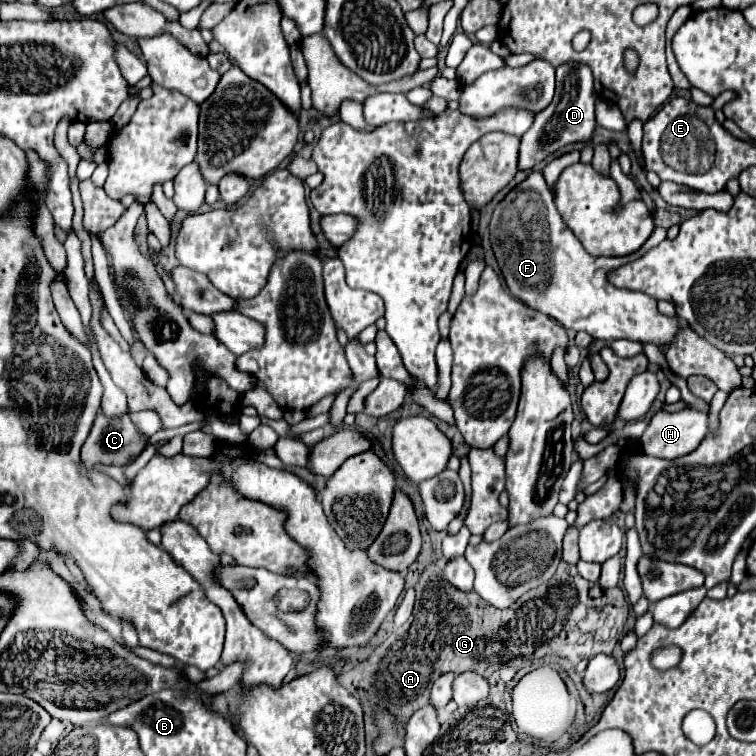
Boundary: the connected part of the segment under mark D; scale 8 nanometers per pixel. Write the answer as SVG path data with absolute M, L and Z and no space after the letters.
M563 64L563 68L557 68L557 90L553 102L535 116L531 128L521 136L519 170L531 170L567 144L589 142L595 134L595 126L595 90L591 70L581 64Z

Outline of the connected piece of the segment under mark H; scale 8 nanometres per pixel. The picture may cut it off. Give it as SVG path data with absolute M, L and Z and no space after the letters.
M683 408L679 412L659 410L645 434L641 436L643 454L657 458L681 458L693 452L707 436L707 414L695 408Z

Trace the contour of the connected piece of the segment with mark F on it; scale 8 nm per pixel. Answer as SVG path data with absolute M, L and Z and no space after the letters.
M533 172L517 188L513 188L501 204L497 204L489 232L491 246L509 292L529 308L557 320L567 330L583 330L601 340L625 338L641 344L669 346L685 326L679 316L661 314L657 310L655 298L643 292L615 288L603 278L607 268L637 260L647 250L663 242L667 236L665 228L655 228L649 240L633 254L613 258L591 256L575 238L575 234L563 224L543 174Z

